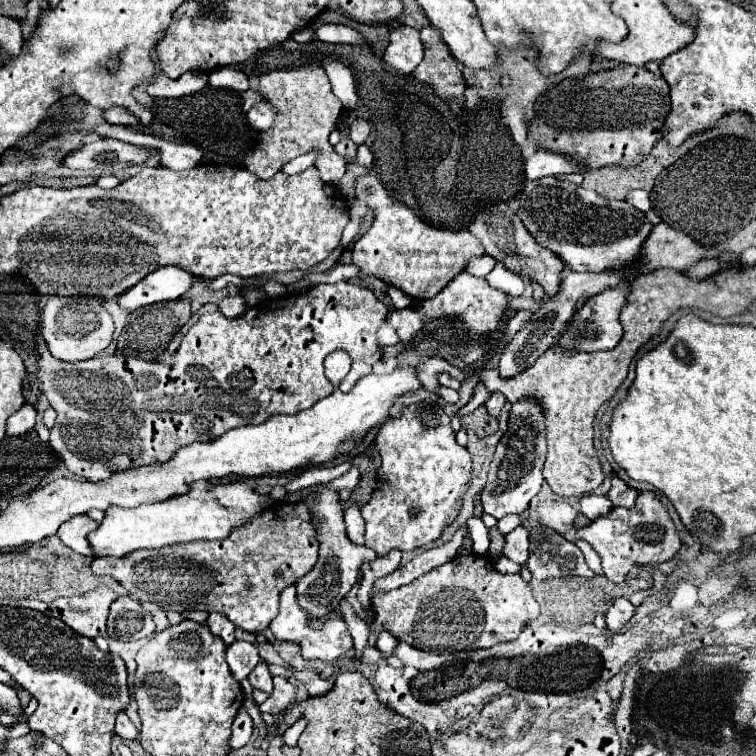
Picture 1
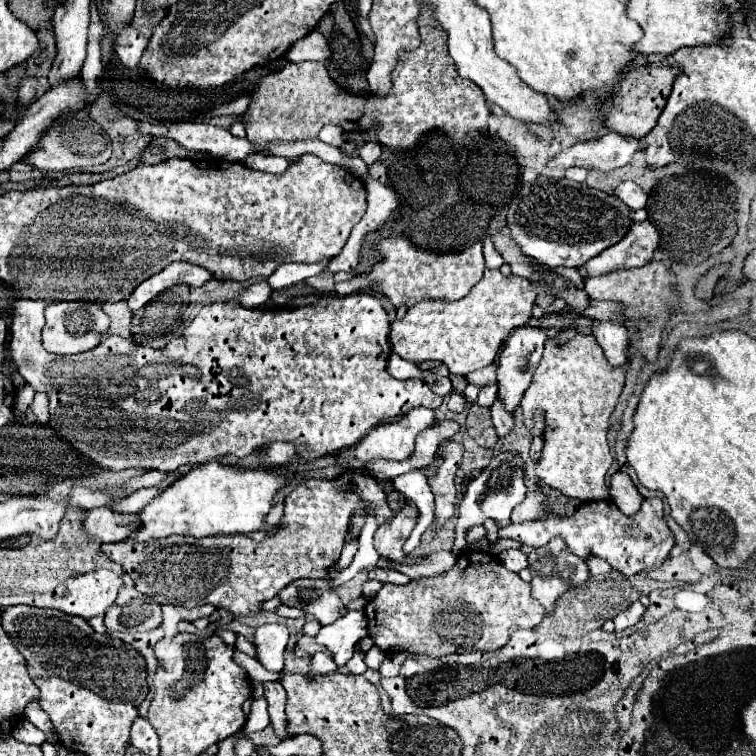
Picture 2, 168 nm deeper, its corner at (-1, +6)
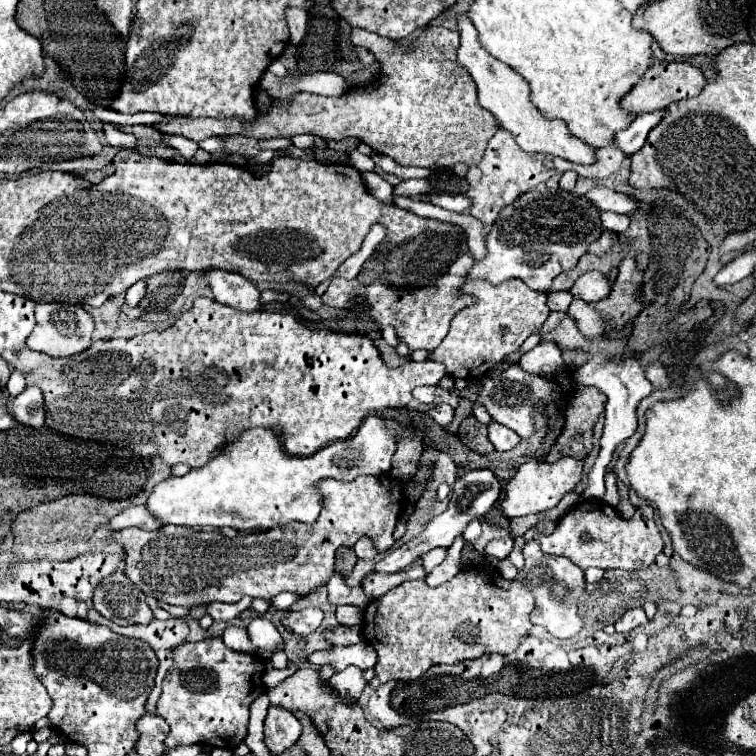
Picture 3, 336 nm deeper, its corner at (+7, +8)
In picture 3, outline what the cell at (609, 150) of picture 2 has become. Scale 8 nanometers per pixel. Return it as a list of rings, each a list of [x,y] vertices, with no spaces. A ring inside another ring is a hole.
[[[656,110],[656,112],[648,112],[648,114],[638,114],[636,120],[626,130],[616,134],[616,146],[624,154],[638,152],[644,146],[648,132],[654,126],[658,126],[662,118],[664,118],[664,110]]]

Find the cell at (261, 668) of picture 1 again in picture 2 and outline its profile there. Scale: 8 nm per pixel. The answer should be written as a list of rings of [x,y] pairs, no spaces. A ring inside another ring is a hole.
[[[262,682],[264,684],[264,698],[268,700],[268,714],[270,714],[270,722],[276,730],[276,736],[280,738],[288,738],[288,734],[284,732],[284,704],[286,704],[286,690],[282,688],[280,682]]]

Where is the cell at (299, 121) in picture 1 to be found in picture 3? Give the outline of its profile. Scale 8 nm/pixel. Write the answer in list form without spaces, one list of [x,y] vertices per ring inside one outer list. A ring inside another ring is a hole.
[[[428,26],[428,30],[422,32],[408,46],[394,46],[392,40],[388,38],[370,34],[362,28],[354,28],[350,40],[354,46],[368,48],[376,56],[376,60],[382,66],[378,82],[358,90],[350,90],[342,96],[318,96],[318,94],[302,92],[294,98],[290,106],[278,106],[264,116],[258,114],[254,122],[240,122],[234,118],[226,118],[226,120],[170,118],[166,122],[162,120],[154,124],[154,128],[162,134],[184,136],[194,142],[206,140],[210,136],[232,136],[232,134],[244,134],[252,138],[290,138],[294,134],[316,134],[324,140],[336,140],[336,142],[352,136],[368,144],[374,152],[390,156],[400,166],[454,166],[458,162],[466,162],[470,166],[480,164],[488,140],[496,134],[500,126],[496,118],[492,118],[492,114],[488,114],[478,104],[476,84],[472,82],[472,76],[456,62],[456,46],[460,46],[458,32],[452,32],[442,26]]]

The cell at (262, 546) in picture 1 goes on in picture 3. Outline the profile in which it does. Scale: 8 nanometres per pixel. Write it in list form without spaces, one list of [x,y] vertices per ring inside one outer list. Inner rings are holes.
[[[384,418],[386,426],[396,434],[396,454],[392,456],[392,470],[388,476],[358,476],[352,482],[338,482],[338,480],[324,480],[320,482],[320,492],[324,494],[324,510],[320,512],[318,520],[314,524],[300,524],[292,522],[286,526],[278,526],[268,532],[254,532],[246,536],[226,538],[218,530],[192,530],[184,526],[166,526],[154,532],[148,530],[136,530],[136,528],[124,528],[116,532],[116,540],[124,544],[126,552],[126,576],[148,596],[154,596],[156,600],[164,600],[168,604],[194,608],[208,602],[238,602],[242,596],[252,598],[272,598],[280,592],[294,592],[298,596],[306,596],[316,592],[320,586],[324,586],[330,576],[334,574],[334,556],[340,546],[352,548],[360,538],[370,538],[376,552],[386,552],[396,542],[392,532],[396,528],[398,516],[402,512],[402,500],[404,486],[410,482],[420,466],[422,452],[424,452],[424,432],[416,428],[408,428],[406,424],[398,420]]]

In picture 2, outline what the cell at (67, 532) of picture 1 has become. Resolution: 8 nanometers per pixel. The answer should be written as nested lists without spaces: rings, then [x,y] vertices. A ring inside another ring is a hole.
[[[102,506],[102,508],[92,508],[84,514],[82,530],[88,536],[98,538],[100,542],[120,542],[132,532],[136,522],[138,522],[136,514],[120,516],[114,514],[108,506]]]

